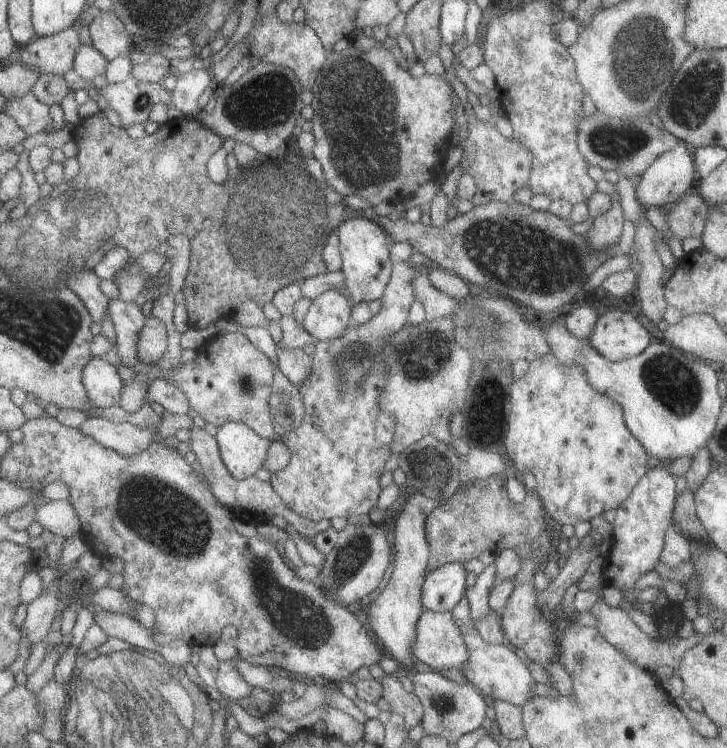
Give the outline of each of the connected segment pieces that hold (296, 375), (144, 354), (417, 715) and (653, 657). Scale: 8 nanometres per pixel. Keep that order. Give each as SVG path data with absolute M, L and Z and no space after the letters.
M278 343L277 351L280 368L294 384L300 386L315 367L315 358L304 349L283 349Z
M152 314L141 332L139 340L140 360L151 365L159 363L169 349L169 334L170 327L166 321Z
M388 673L382 682L385 688L385 700L390 706L392 714L398 713L404 719L407 730L421 723L423 704L414 692L408 692L398 681L400 673Z
M606 602L595 604L589 612L596 617L595 627L612 646L622 651L632 662L650 672L653 666L669 666L675 669L684 652L698 644L703 637L696 632L688 638L679 640L678 644L673 644L669 639L658 640L658 637L651 638L632 621L628 611L619 606L610 606Z

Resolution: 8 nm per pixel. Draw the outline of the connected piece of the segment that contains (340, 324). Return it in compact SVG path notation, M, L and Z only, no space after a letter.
M332 289L313 300L303 322L318 341L342 338L353 322L353 307L346 294Z

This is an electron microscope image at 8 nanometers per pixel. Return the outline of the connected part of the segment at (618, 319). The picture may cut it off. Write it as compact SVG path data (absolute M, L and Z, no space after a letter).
M618 310L598 316L588 340L604 358L611 361L638 356L654 341L632 313Z

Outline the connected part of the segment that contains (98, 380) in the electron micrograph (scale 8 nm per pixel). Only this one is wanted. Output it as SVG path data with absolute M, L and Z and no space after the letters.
M95 356L85 368L85 385L92 402L98 408L121 404L126 384L116 367L105 357Z

